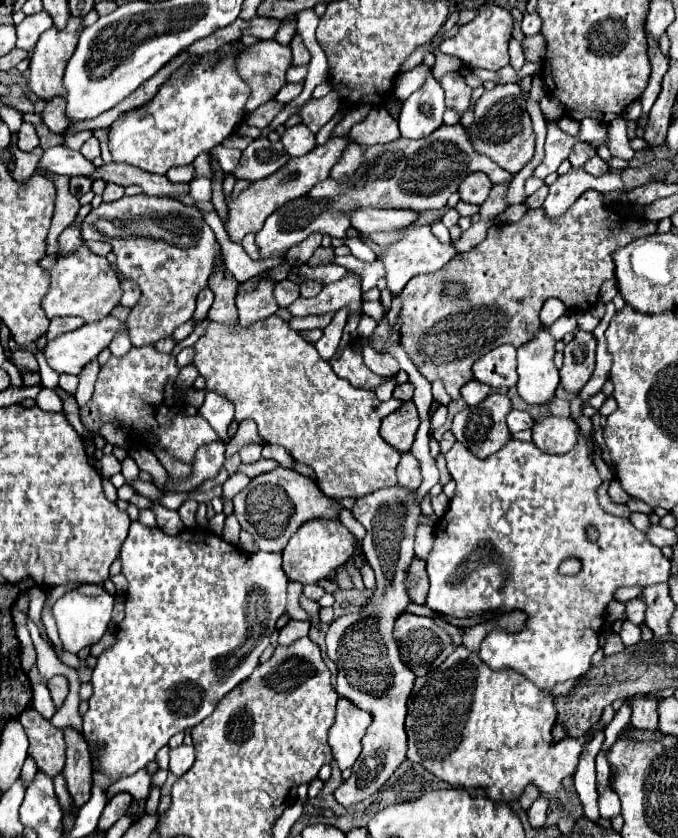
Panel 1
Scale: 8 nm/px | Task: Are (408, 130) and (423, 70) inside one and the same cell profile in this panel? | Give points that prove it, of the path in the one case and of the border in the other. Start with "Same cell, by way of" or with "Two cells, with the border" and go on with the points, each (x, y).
Two cells, with the border (403, 101), (425, 84), (425, 80), (427, 80), (427, 76), (429, 76), (431, 71)

